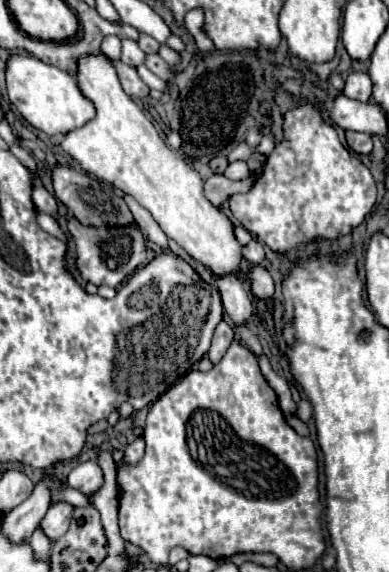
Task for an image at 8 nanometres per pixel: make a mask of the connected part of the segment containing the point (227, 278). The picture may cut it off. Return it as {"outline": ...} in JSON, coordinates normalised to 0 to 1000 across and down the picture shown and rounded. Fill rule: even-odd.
{"outline":[[[542,479],[542,486],[568,514],[578,545],[604,566],[630,566],[645,552],[645,524],[630,510],[630,497],[604,479]]]}

